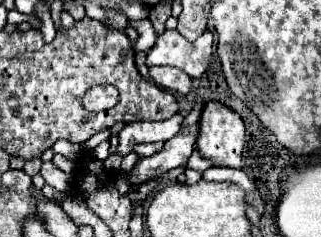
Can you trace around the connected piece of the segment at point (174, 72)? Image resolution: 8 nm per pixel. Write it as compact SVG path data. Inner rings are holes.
M173 66L149 68L149 76L151 76L151 80L155 80L157 86L167 88L167 90L181 94L181 96L187 96L191 90L191 78L179 68L173 68Z

